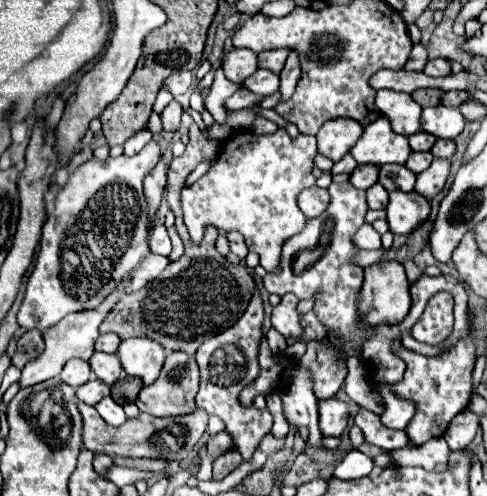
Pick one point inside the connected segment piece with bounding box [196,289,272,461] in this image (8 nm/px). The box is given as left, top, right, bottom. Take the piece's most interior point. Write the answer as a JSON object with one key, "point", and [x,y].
{"point":[228,362]}

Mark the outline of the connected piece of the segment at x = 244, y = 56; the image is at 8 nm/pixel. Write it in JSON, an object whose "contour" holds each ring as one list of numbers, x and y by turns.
{"contour":[[250,49,224,51,222,53,222,69,230,81,240,85,246,77,250,77,258,69,256,53]]}

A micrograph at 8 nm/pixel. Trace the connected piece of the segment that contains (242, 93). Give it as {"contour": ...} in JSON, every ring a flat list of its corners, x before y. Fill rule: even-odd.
{"contour":[[238,89,232,97,228,97,224,101,224,109,226,111,240,111,240,109,248,109,256,103,260,103,264,97,262,95,256,95,256,93,250,93,246,89]]}

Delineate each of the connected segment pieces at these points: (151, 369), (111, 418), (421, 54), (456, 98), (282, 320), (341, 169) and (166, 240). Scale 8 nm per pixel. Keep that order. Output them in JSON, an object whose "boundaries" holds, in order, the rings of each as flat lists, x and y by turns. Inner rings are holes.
{"boundaries":[[[136,337,136,339,124,339,116,351,122,369,128,375,140,377,144,385,150,385,156,381,162,363,164,363,164,349,160,343,148,339,148,337]],[[104,397,98,405,96,411,100,413,100,417,108,423,108,425,122,425,126,421,126,413,124,409,112,399,112,397]],[[418,43,418,45,412,47,412,55,410,55,410,59,408,59,404,69,408,69,408,71,422,71,426,61,428,61,428,51,426,51,426,47,422,43]],[[444,91,442,97,440,97,440,103,442,105,450,105,450,107,460,107,470,95,466,91]],[[286,293,282,297,282,303,276,305,272,311,272,327,278,329,284,337,300,339,298,335,302,335,302,327,300,327,300,317,298,317,296,305,298,305,296,295]],[[346,153,338,163,334,163,332,173,352,173,356,165,358,165,358,163,356,163,356,159,354,159,350,153]],[[156,223,154,231,152,231,152,235,150,235,148,245,150,245,150,251,152,251,152,253,164,255,164,257,170,255,170,237,168,237,168,233,166,233,164,223]]]}

